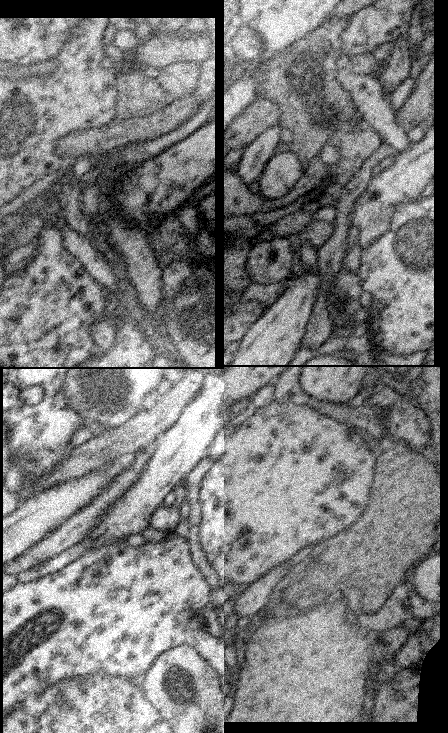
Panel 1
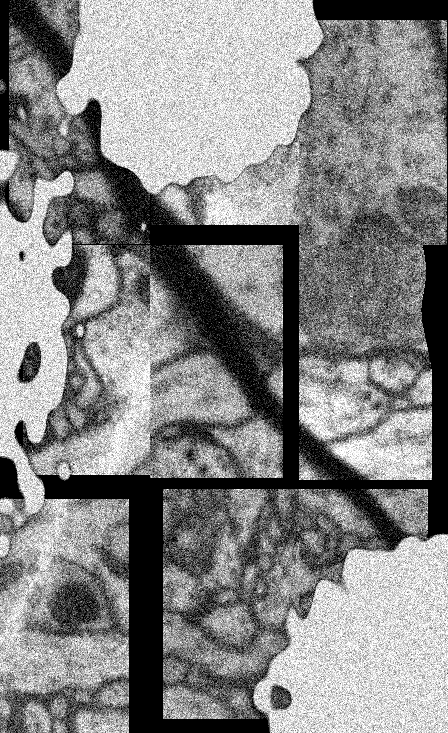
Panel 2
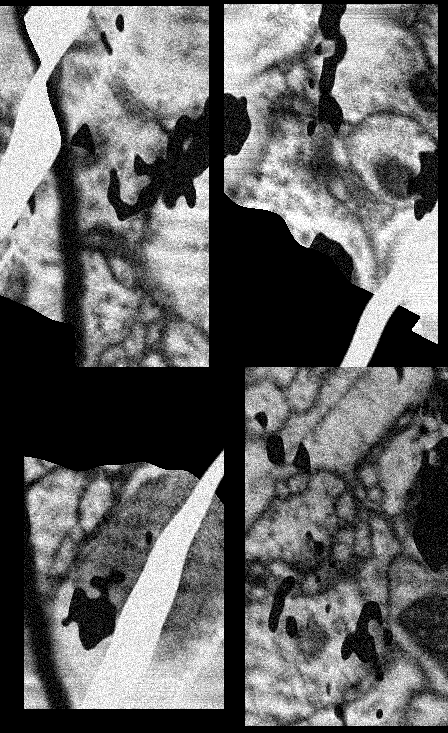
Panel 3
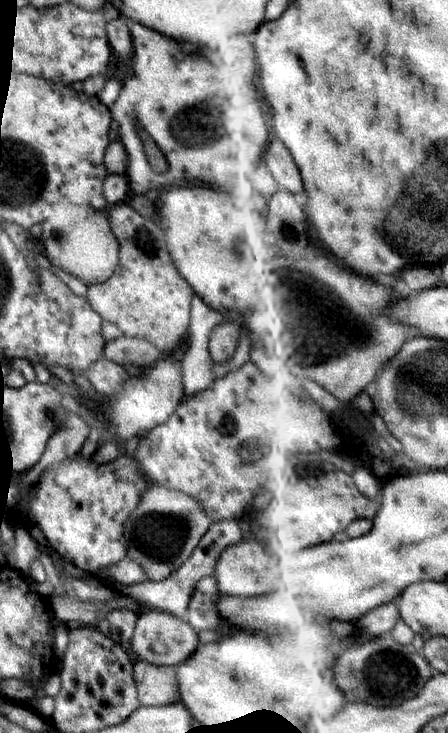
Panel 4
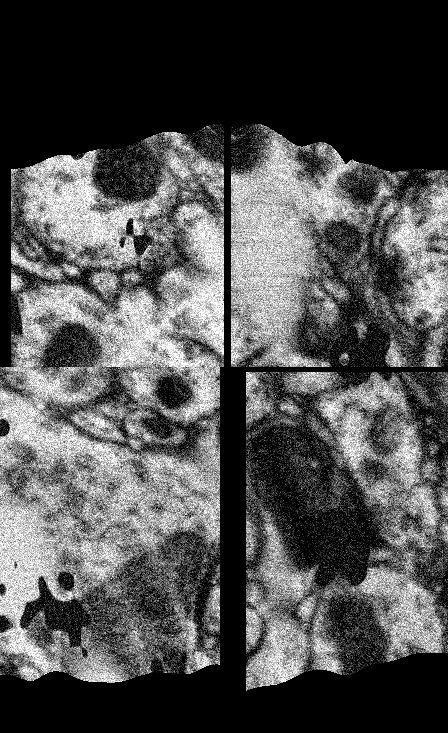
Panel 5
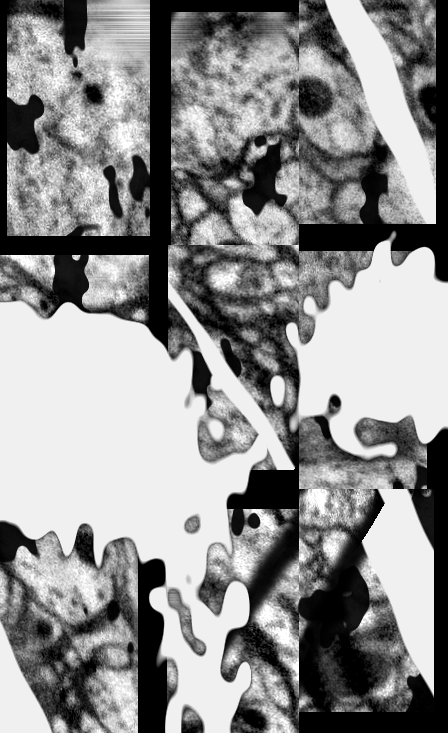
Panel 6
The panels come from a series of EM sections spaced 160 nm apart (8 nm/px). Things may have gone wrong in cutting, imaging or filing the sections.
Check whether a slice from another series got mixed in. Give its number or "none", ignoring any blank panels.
1

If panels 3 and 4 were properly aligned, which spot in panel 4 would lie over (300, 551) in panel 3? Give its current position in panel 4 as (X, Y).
(307, 494)

